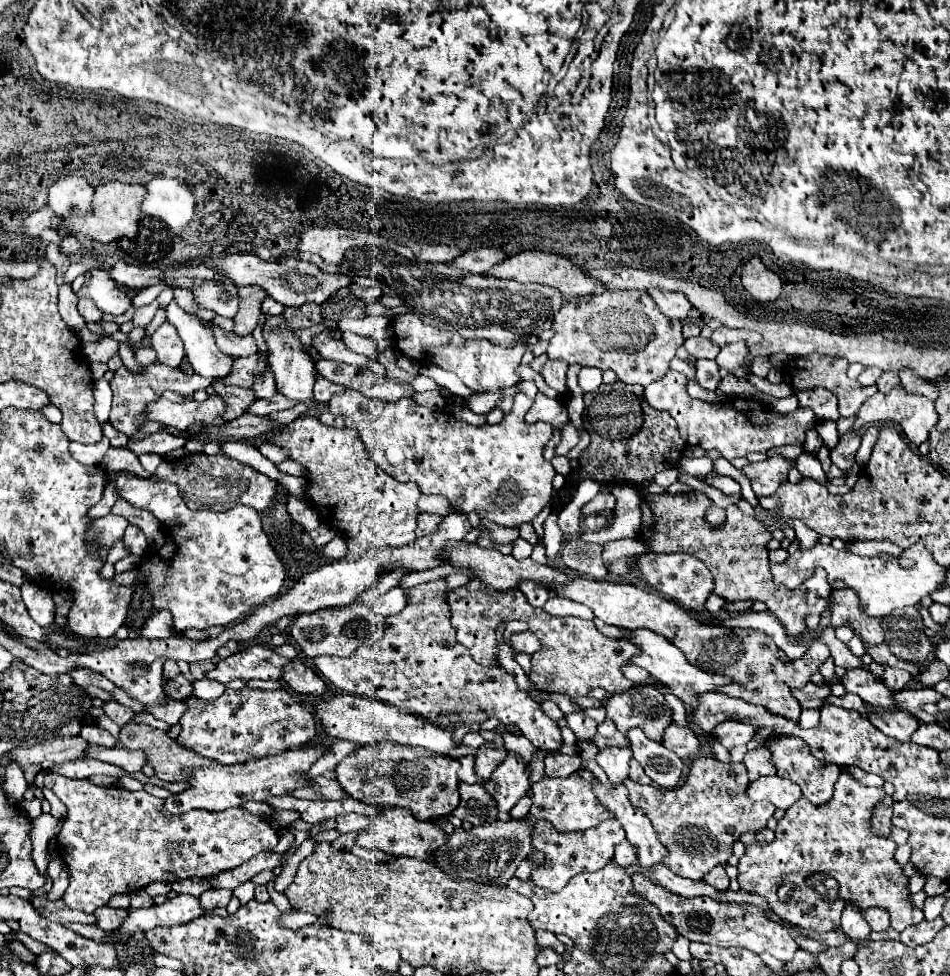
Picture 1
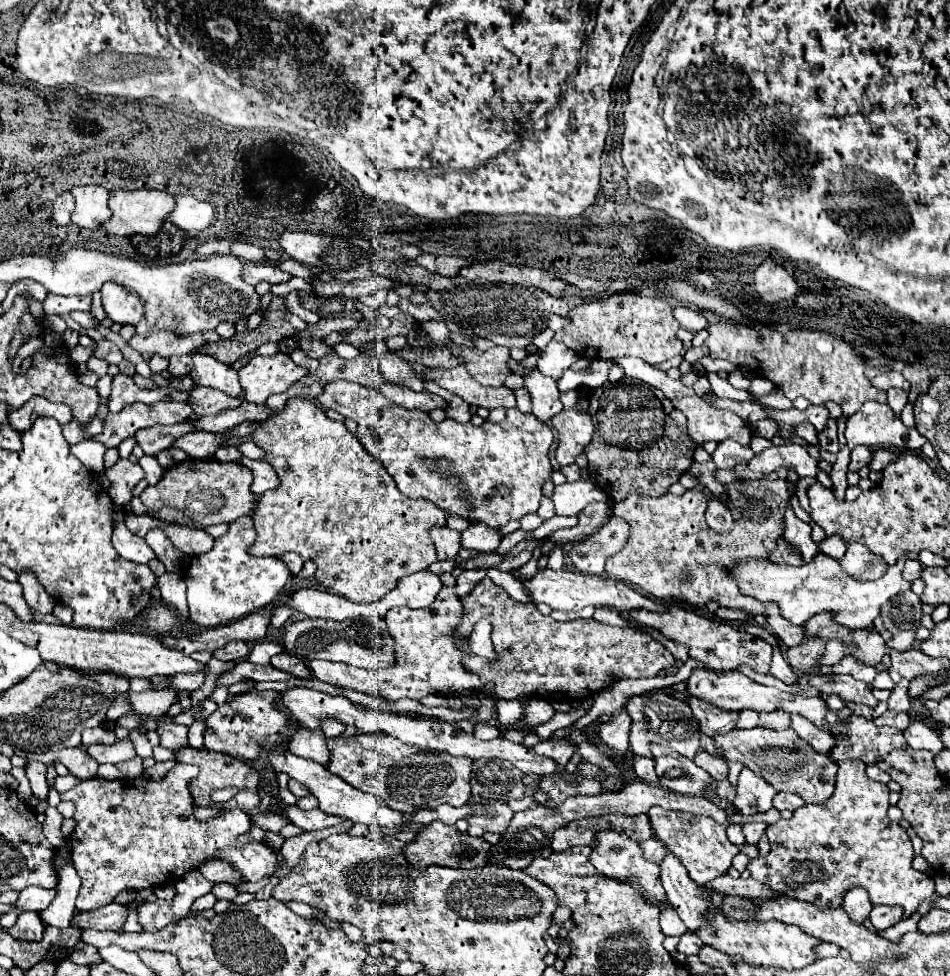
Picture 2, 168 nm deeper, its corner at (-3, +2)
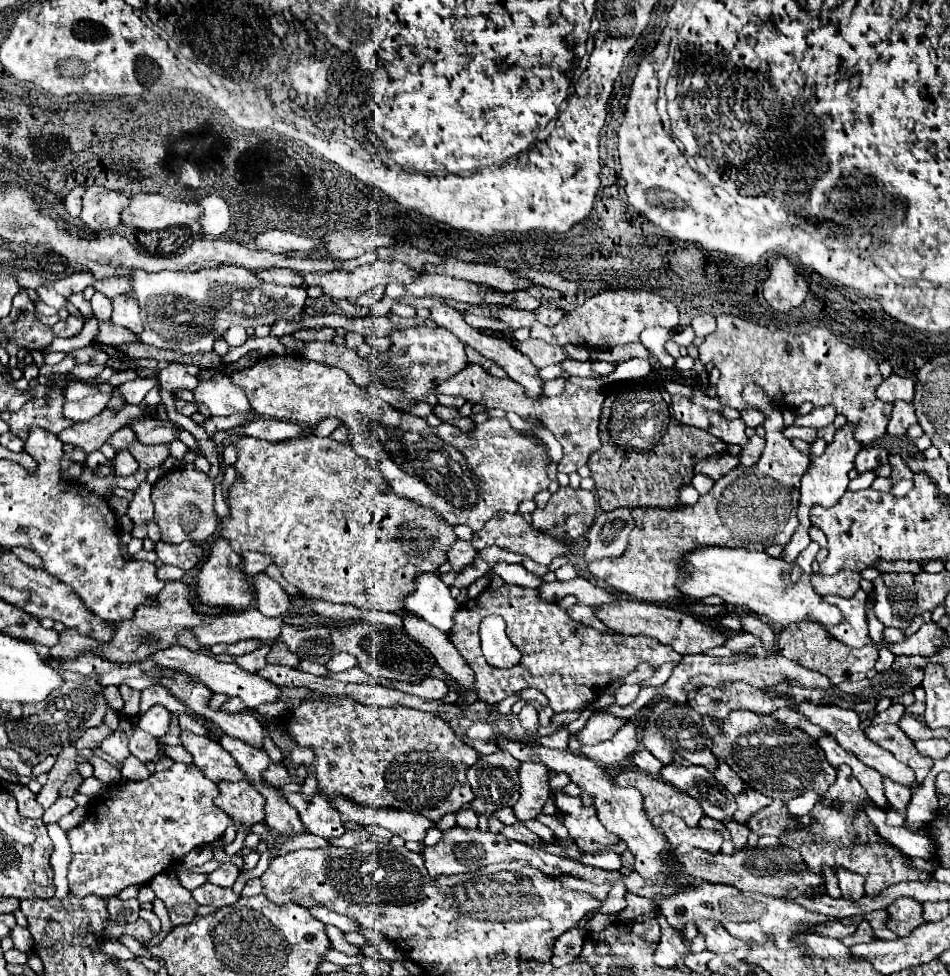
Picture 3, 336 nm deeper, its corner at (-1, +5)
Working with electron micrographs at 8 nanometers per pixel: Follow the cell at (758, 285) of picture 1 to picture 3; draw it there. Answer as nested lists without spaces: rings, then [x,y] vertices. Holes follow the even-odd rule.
[[[780,256],[770,268],[762,294],[774,310],[788,312],[804,302],[808,296],[808,282],[786,258]]]

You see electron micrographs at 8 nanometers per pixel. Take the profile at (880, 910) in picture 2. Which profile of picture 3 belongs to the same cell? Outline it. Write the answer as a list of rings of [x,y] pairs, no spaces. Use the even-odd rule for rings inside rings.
[[[898,898],[886,908],[886,912],[888,912],[886,928],[896,932],[898,936],[910,934],[910,930],[914,930],[918,924],[924,922],[922,904],[916,902],[914,898]]]

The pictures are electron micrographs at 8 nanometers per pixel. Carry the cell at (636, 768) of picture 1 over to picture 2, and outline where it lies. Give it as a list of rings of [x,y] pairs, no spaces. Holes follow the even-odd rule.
[[[634,755],[632,765],[634,765],[634,773],[638,779],[642,779],[646,783],[658,783],[658,775],[654,771],[654,759],[652,757]]]

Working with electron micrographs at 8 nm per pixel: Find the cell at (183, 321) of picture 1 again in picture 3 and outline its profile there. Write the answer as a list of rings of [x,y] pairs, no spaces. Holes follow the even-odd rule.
[[[214,374],[210,380],[198,380],[194,398],[204,404],[212,416],[230,416],[234,412],[250,410],[244,390],[232,384],[226,374]]]

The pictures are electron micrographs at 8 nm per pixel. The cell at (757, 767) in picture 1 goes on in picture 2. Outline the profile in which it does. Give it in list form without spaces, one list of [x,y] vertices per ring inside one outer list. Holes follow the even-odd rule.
[[[742,769],[738,777],[738,787],[736,787],[736,797],[734,797],[734,809],[740,815],[754,815],[754,813],[764,813],[772,807],[776,791],[760,777],[756,777],[750,769]]]

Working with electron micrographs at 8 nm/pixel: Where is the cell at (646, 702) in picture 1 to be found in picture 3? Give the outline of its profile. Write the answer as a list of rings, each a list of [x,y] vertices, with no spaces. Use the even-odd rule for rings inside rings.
[[[658,700],[640,710],[640,720],[640,744],[650,750],[662,764],[670,764],[672,754],[678,754],[696,766],[704,766],[708,772],[714,772],[714,768],[718,766],[716,756],[710,752],[710,736],[702,724],[702,716],[690,704]]]

